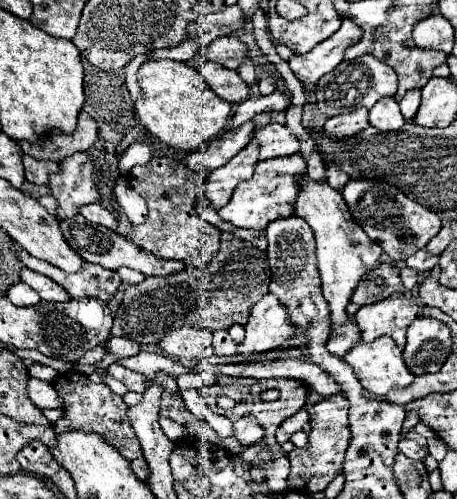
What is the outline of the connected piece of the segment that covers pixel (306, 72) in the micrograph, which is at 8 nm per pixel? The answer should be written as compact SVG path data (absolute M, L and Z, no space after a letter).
M343 19L341 29L331 39L319 43L309 53L293 55L289 67L301 83L317 83L321 75L333 71L343 61L345 49L357 43L357 39L361 39L361 27L351 19Z

